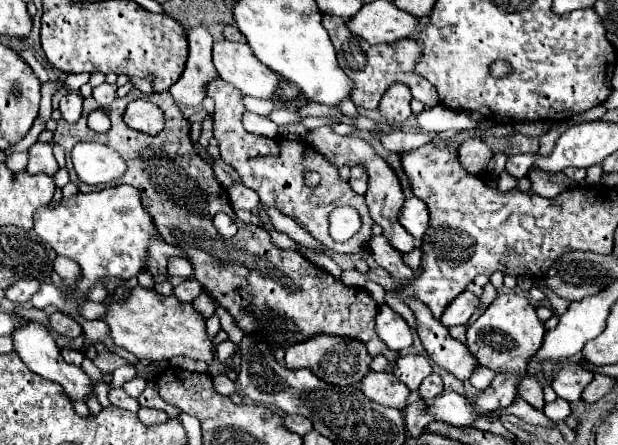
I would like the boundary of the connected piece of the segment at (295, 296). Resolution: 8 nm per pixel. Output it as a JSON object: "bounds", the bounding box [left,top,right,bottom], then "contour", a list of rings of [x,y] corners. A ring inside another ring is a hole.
{"bounds":[52,91,398,361],"contour":[[[168,91],[156,93],[152,97],[152,103],[166,111],[166,125],[158,135],[132,131],[126,125],[124,113],[128,103],[130,97],[122,97],[108,107],[100,107],[94,97],[88,97],[84,99],[84,113],[78,123],[68,123],[64,119],[58,121],[52,143],[64,147],[66,169],[76,185],[80,179],[70,161],[70,151],[76,143],[96,141],[116,149],[128,165],[124,183],[140,191],[142,205],[152,215],[162,239],[170,245],[182,247],[188,253],[194,265],[194,279],[212,291],[218,303],[236,319],[242,331],[264,335],[264,341],[272,347],[288,347],[316,333],[354,337],[366,343],[372,357],[382,353],[388,361],[398,359],[398,351],[390,351],[384,341],[376,337],[374,319],[378,305],[366,289],[346,287],[340,279],[336,281],[330,273],[312,265],[300,253],[278,249],[272,245],[262,227],[242,223],[234,215],[228,201],[228,191],[214,179],[212,167],[194,151],[188,137],[190,123],[184,119],[180,107],[174,103]],[[96,109],[102,109],[110,117],[110,131],[96,133],[88,127],[88,115]],[[220,211],[230,215],[238,225],[238,233],[230,239],[222,237],[212,225],[214,215]],[[238,289],[244,289],[244,293],[236,293]]]}

